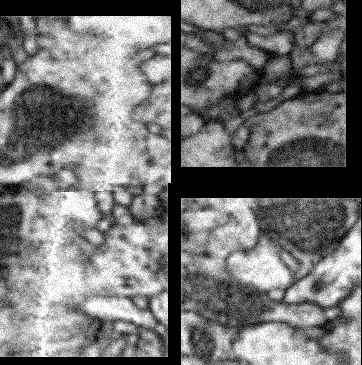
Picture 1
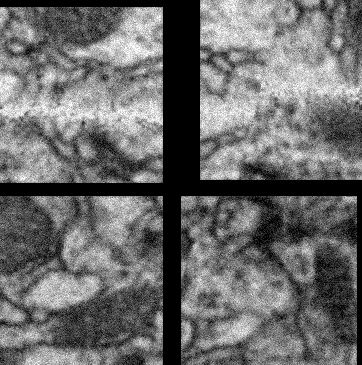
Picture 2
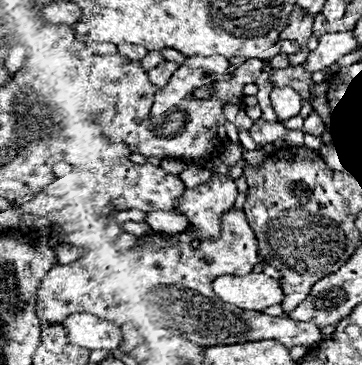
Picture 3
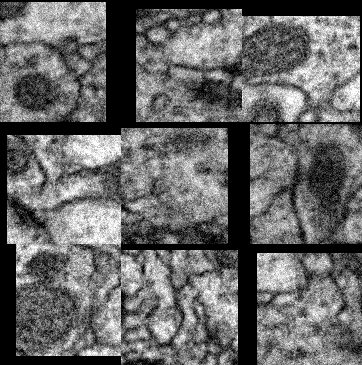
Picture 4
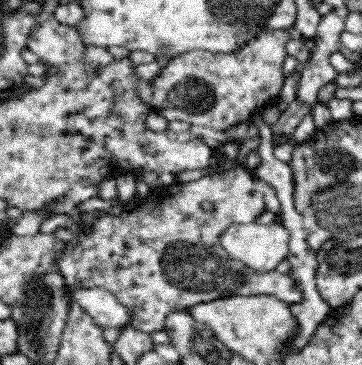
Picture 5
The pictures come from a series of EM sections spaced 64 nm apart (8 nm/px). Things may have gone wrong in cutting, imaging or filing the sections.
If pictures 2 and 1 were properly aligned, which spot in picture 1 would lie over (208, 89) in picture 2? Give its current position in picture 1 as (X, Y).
(162, 80)

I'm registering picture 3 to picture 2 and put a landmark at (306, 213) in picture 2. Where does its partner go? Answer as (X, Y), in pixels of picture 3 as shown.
(23, 215)

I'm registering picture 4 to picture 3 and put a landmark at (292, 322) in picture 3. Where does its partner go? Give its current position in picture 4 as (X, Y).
(45, 185)

